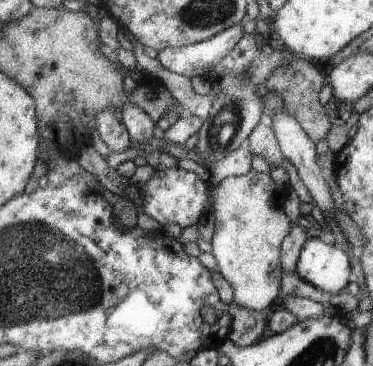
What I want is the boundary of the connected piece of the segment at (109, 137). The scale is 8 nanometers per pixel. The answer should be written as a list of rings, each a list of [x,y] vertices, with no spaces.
[[[111,106],[96,116],[96,129],[111,153],[130,148],[132,140],[122,121],[122,112]]]

